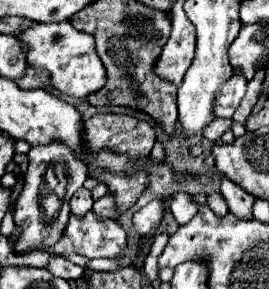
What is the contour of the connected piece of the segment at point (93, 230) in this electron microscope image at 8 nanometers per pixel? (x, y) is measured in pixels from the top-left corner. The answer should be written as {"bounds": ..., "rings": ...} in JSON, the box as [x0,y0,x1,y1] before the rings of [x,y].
{"bounds":[40,210,126,258],"rings":[[[92,210],[82,218],[70,214],[62,238],[52,248],[40,250],[50,254],[74,252],[88,258],[118,258],[126,250],[126,232],[116,220],[100,218]]]}

